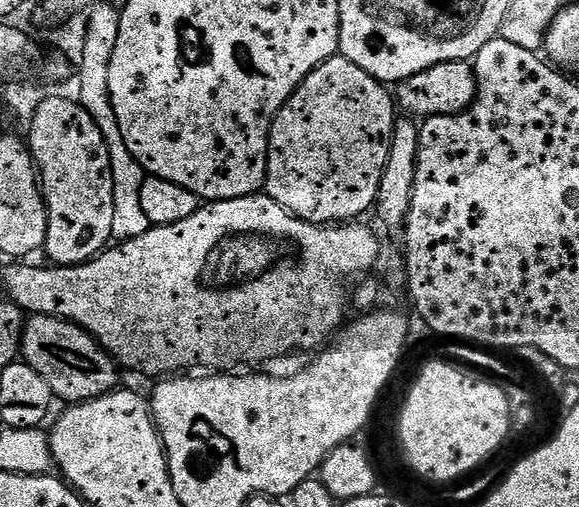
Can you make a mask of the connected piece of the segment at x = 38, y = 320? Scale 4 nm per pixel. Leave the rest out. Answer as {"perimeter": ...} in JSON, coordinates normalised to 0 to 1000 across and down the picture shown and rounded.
{"perimeter":[[[62,621],[47,627],[38,649],[36,706],[83,751],[95,789],[126,799],[150,795],[166,783],[180,783],[206,761],[206,718],[168,677],[143,645],[93,629],[88,621]]]}

